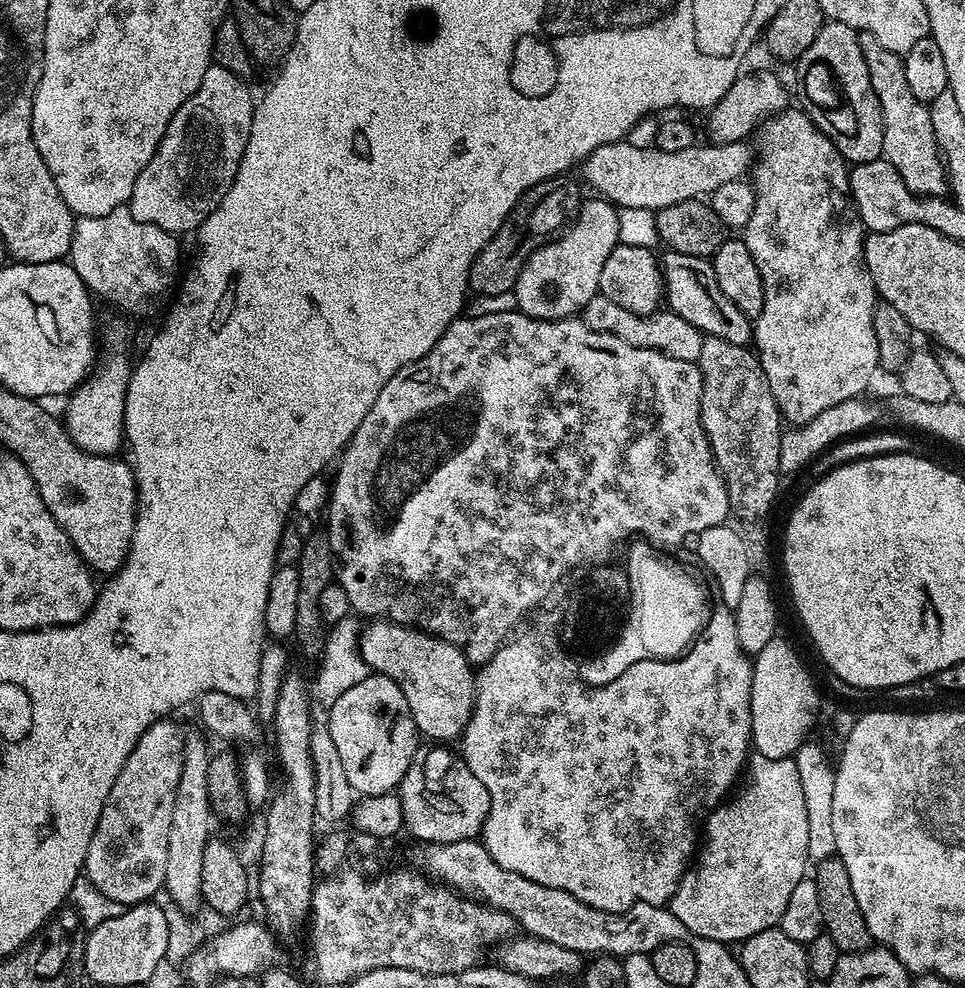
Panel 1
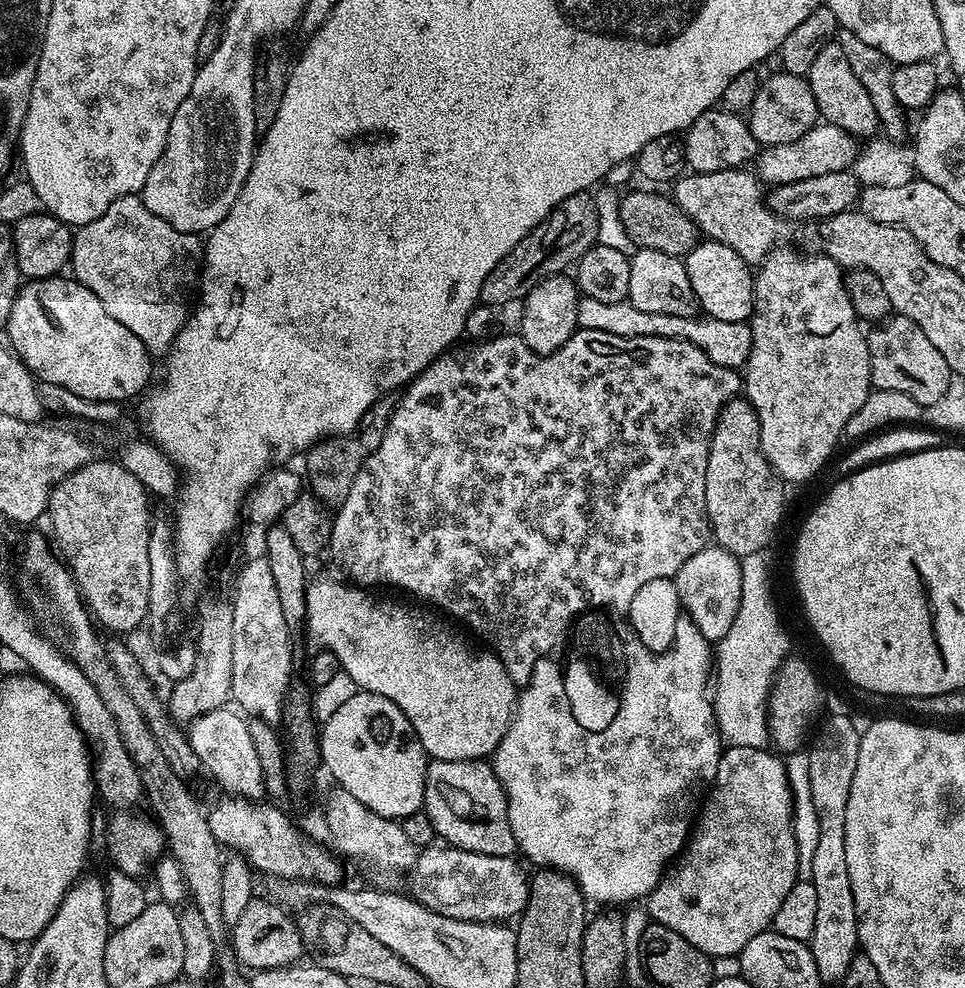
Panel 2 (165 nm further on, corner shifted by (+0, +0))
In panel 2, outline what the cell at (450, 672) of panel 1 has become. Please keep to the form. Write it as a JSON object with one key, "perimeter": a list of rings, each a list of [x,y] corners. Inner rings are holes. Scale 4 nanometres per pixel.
{"perimeter":[[[313,579],[309,583],[308,597],[306,598],[306,614],[308,615],[306,636],[309,636],[317,644],[315,647],[320,650],[332,652],[334,658],[338,658],[343,672],[354,680],[359,691],[373,692],[390,702],[394,702],[394,706],[398,706],[398,710],[402,710],[402,714],[406,714],[410,726],[414,726],[414,730],[422,742],[425,753],[432,760],[482,760],[491,757],[498,745],[502,742],[502,738],[512,721],[512,716],[516,713],[518,686],[510,678],[508,671],[499,662],[484,664],[483,658],[475,656],[472,653],[471,646],[462,637],[455,636],[442,621],[435,620],[434,617],[427,616],[424,612],[415,612],[412,608],[403,608],[402,605],[395,604],[392,600],[379,600],[376,594],[373,594],[371,591],[365,590],[363,587],[351,582],[345,582],[343,579],[340,580]]]}

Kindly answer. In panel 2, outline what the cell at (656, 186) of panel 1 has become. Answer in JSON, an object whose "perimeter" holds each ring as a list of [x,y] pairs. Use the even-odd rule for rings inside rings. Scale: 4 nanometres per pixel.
{"perimeter":[[[818,122],[802,138],[789,144],[769,144],[759,149],[754,160],[754,171],[765,185],[800,182],[822,174],[851,169],[858,153],[857,137],[827,122]]]}

